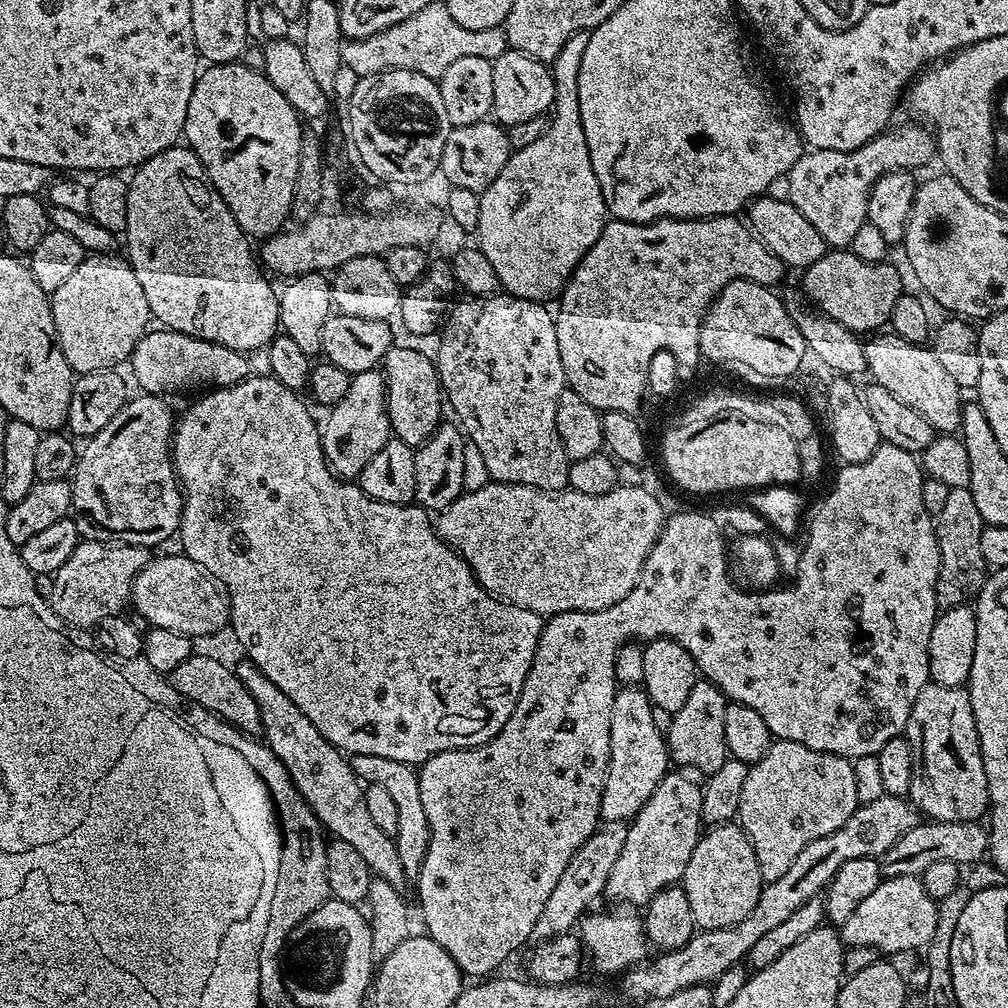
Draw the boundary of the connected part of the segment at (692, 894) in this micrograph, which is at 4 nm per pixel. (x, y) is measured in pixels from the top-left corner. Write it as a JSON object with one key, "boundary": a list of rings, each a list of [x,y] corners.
{"boundary":[[[739,823],[717,824],[701,835],[700,841],[694,846],[694,854],[690,854],[682,886],[686,890],[690,914],[694,914],[697,929],[734,926],[734,922],[742,922],[742,918],[754,910],[762,881],[754,850]]]}

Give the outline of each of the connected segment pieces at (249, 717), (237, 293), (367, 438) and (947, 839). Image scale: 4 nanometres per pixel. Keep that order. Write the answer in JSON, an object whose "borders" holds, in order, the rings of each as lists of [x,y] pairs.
{"borders":[[[[193,654],[178,666],[174,666],[174,670],[167,673],[166,679],[177,697],[192,700],[245,734],[260,732],[260,715],[254,696],[236,677],[235,671],[229,665],[227,668],[222,661],[215,660],[212,656]]],[[[173,146],[154,154],[132,174],[122,240],[128,243],[126,259],[138,277],[142,294],[146,294],[151,319],[161,320],[165,329],[185,332],[235,352],[253,354],[259,348],[267,349],[280,327],[277,289],[268,285],[269,277],[258,265],[254,248],[248,245],[249,237],[238,226],[234,214],[230,214],[224,199],[208,183],[199,158],[187,146]]],[[[380,370],[358,372],[352,376],[350,390],[346,390],[346,398],[342,402],[331,405],[328,421],[323,421],[320,441],[324,447],[324,456],[328,466],[337,477],[349,482],[360,475],[362,466],[386,446],[390,439],[388,427],[388,403],[384,397],[384,373]]],[[[918,822],[894,846],[890,846],[883,856],[879,857],[881,877],[919,876],[930,866],[930,862],[954,862],[961,866],[972,864],[975,860],[985,859],[988,848],[989,829],[983,823],[970,822]]]]}

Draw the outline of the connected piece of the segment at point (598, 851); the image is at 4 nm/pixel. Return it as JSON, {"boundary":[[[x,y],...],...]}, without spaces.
{"boundary":[[[608,822],[597,827],[591,838],[578,846],[574,858],[566,862],[566,870],[562,870],[562,878],[558,878],[550,898],[546,898],[546,906],[542,906],[542,914],[538,914],[538,922],[534,922],[533,941],[549,940],[553,936],[571,933],[577,927],[581,917],[593,907],[592,900],[601,899],[610,878],[610,870],[614,870],[614,861],[622,852],[622,842],[626,842],[627,833],[628,829],[623,823]]]}

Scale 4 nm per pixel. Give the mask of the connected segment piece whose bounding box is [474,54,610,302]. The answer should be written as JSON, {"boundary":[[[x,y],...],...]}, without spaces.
{"boundary":[[[561,54],[550,65],[556,93],[554,94],[554,102],[550,109],[550,119],[547,121],[543,134],[540,138],[531,142],[530,146],[513,151],[509,155],[506,166],[502,166],[502,174],[498,174],[498,178],[494,178],[494,182],[490,182],[490,186],[486,191],[479,193],[480,209],[478,210],[478,222],[474,231],[476,236],[480,235],[480,241],[478,241],[480,252],[486,254],[486,259],[490,261],[490,266],[494,266],[494,274],[498,274],[500,288],[509,296],[541,302],[548,302],[551,296],[552,299],[559,297],[560,293],[564,290],[564,285],[571,280],[572,272],[578,266],[578,262],[586,254],[586,250],[590,250],[590,246],[594,246],[594,242],[598,242],[604,225],[610,219],[608,207],[602,198],[602,190],[598,186],[598,178],[594,174],[594,166],[590,162],[590,150],[586,146],[586,134],[582,130],[582,114],[578,110],[578,70],[580,69],[580,58],[576,54],[573,54],[573,56],[568,55]]]}

